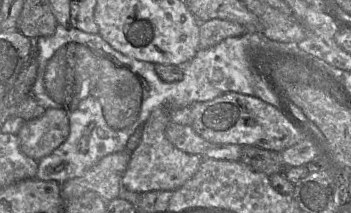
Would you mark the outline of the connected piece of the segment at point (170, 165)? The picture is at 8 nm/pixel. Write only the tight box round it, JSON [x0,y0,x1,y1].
[122,107,203,194]

